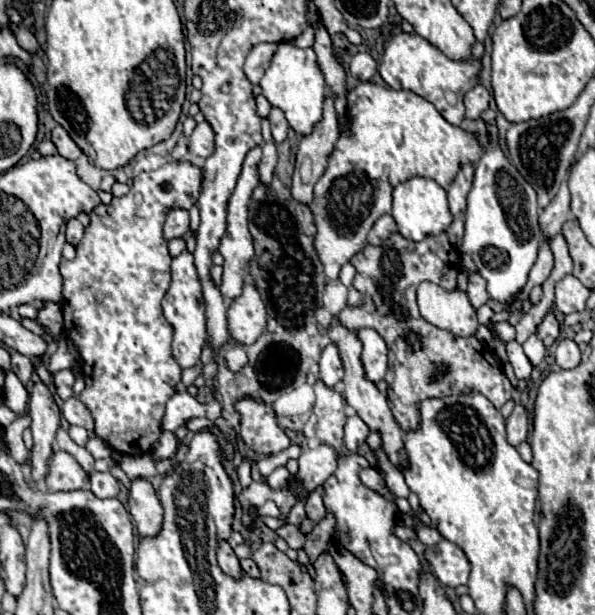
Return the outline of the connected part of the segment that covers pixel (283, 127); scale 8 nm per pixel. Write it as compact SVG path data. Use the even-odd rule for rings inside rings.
M271 108L269 122L271 122L271 134L275 144L281 144L287 138L287 130L289 130L289 122L285 120L285 114L279 108Z

